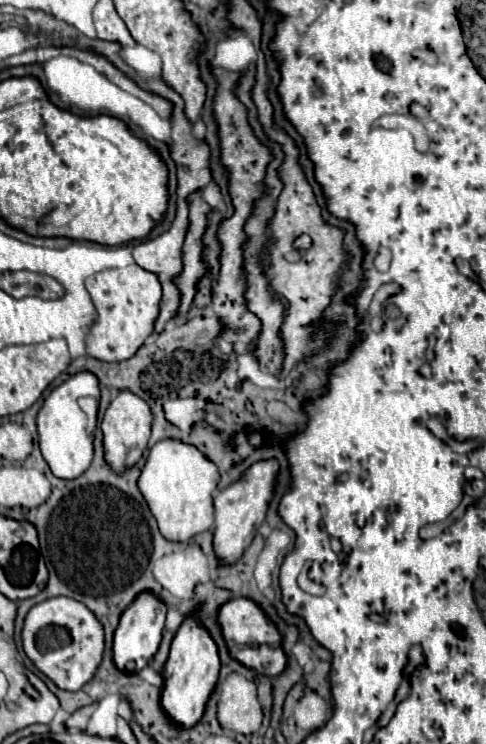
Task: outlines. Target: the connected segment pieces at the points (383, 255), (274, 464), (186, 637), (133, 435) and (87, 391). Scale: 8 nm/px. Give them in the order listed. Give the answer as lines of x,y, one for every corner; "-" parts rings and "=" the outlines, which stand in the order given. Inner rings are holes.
380,246
374,259
376,269
380,272
386,272
390,270
390,264
392,264
392,250
386,246
=
276,458
254,462
250,468
244,470
244,474
236,482
232,482
228,488
216,494
214,498
214,516
216,516
214,550
216,550
216,556
224,564
232,564
242,556
244,548
252,542
258,524
264,522
268,504
274,498
278,472
280,472
280,462
=
186,616
178,632
174,634
170,656
164,666
162,708
174,724
182,728
192,728
202,718
208,696
212,694
214,684
218,680
218,670
220,670
220,658
216,642
196,616
=
118,392
114,400
110,402
104,420
102,420
102,432
104,432
104,450
106,450
106,460
108,464
116,470
122,472
130,466
134,466
142,452
146,450
148,438
150,438
150,428
152,428
152,410
150,406
140,398
134,396
132,392
=
88,370
70,376
66,382
54,388
38,412
38,444
42,456
48,462
54,476
64,480
78,478
90,466
94,456
94,438
88,436
86,414
78,406
80,396
100,396
98,378

